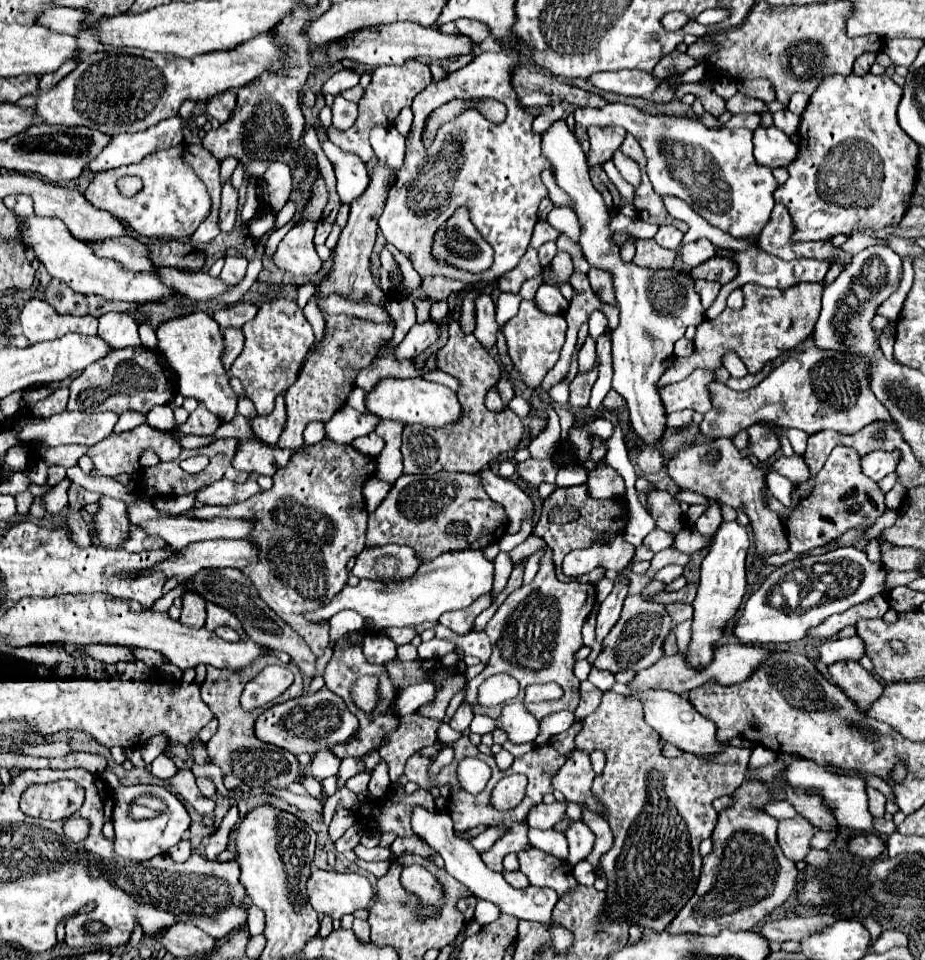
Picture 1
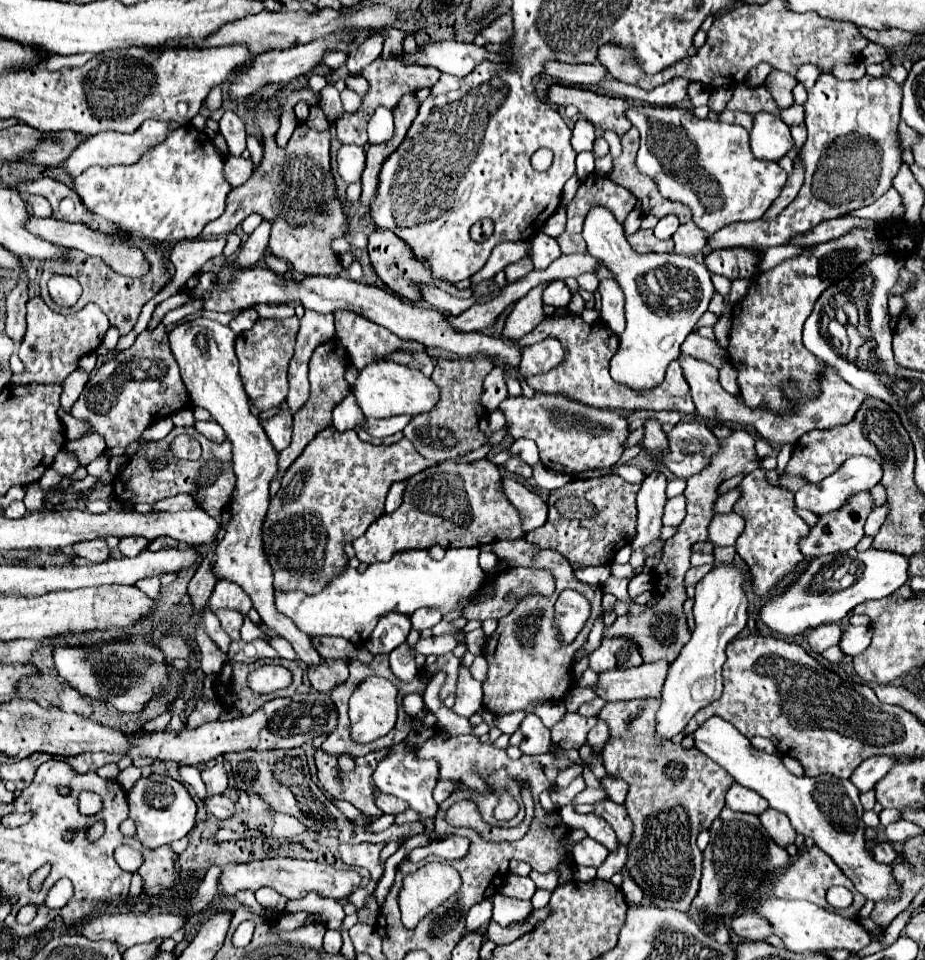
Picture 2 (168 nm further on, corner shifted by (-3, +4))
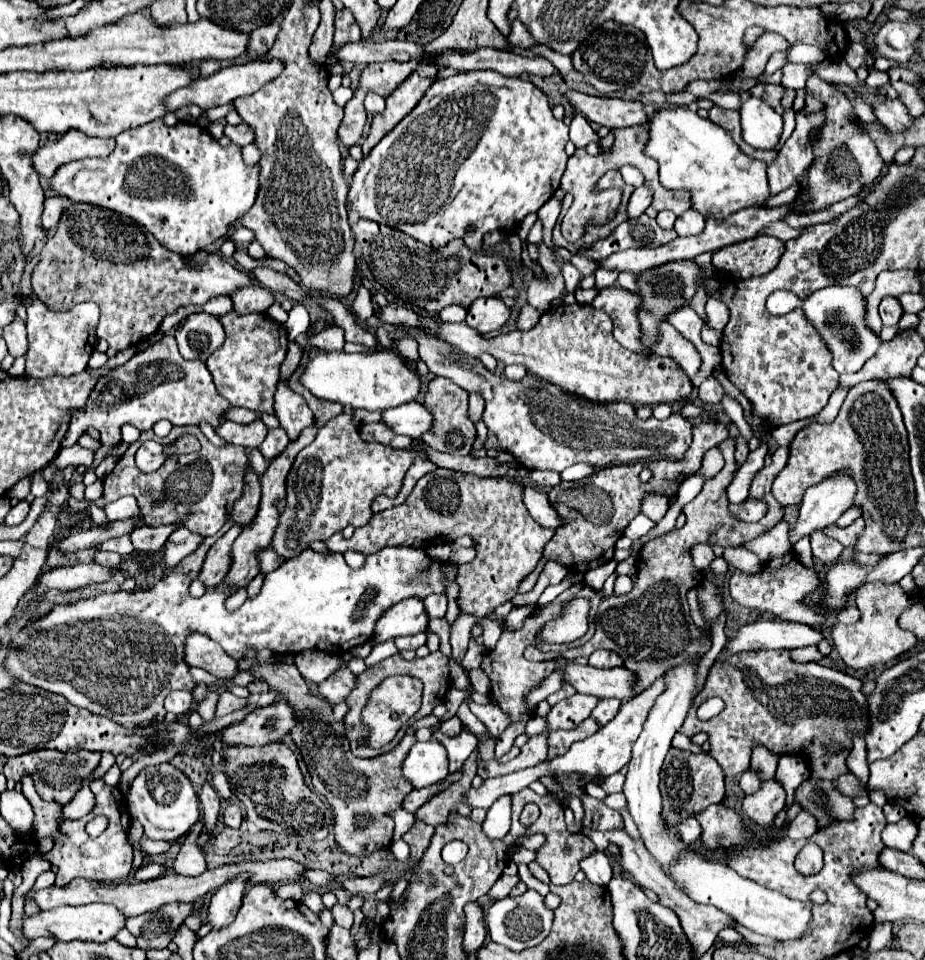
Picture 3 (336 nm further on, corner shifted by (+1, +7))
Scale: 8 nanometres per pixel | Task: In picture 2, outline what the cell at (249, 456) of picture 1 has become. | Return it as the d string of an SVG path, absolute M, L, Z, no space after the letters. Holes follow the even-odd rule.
M203 317L179 323L173 327L173 331L169 331L171 351L181 367L181 377L189 391L191 403L207 409L211 417L225 429L227 439L233 443L233 473L237 477L237 487L229 503L233 519L225 527L227 533L223 541L217 545L213 575L217 579L229 579L241 585L243 591L251 597L253 607L261 615L263 623L293 645L299 661L303 661L305 665L315 665L321 657L309 643L307 635L303 635L295 627L295 623L291 623L291 619L287 619L287 615L281 615L275 607L273 571L263 555L261 525L269 505L269 483L277 475L277 451L267 439L259 419L249 411L247 393L237 373L239 365L235 357L235 339L237 335L229 327Z

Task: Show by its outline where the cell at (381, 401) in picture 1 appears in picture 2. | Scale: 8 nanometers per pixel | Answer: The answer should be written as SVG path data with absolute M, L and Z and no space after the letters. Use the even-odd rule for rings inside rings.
M379 361L371 363L371 367L365 367L359 377L357 385L353 389L357 405L367 417L393 417L393 415L419 415L431 411L439 399L439 387L425 377L421 371L393 363L393 361Z

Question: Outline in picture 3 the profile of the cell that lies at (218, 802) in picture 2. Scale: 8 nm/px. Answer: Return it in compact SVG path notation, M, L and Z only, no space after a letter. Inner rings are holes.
M235 804L227 806L227 808L225 808L223 822L225 822L229 828L239 828L241 822L243 822L243 814L241 814L240 808Z

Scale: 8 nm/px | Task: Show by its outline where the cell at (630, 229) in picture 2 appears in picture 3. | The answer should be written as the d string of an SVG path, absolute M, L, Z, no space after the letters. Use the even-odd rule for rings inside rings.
M647 186L635 188L629 200L629 218L639 218L647 210L647 206L651 206L651 200L653 200L653 192Z

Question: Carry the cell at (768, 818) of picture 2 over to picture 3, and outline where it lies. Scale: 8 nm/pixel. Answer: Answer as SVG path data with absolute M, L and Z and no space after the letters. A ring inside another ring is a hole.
M775 778L761 782L757 792L743 798L743 812L765 830L773 826L781 810L785 810L785 790Z

